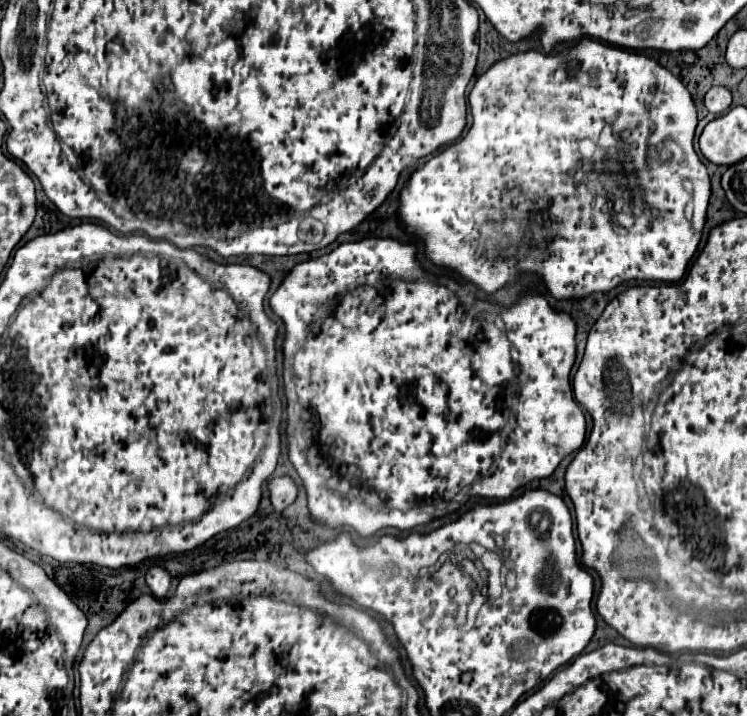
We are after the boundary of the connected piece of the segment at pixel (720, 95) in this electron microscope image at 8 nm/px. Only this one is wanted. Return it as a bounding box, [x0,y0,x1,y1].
[705,87,731,115]

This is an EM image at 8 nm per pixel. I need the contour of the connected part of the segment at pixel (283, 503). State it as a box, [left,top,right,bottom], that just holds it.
[269,477,297,511]

